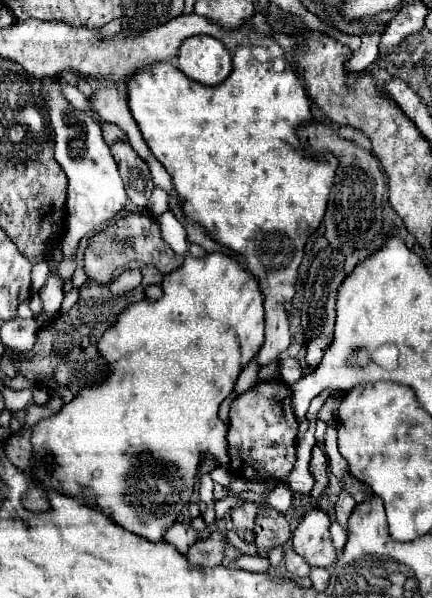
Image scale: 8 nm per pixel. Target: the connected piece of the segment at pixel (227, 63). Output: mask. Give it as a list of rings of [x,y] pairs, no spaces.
[[[187,38],[177,56],[179,68],[191,80],[207,86],[221,84],[231,72],[231,54],[217,38]]]

